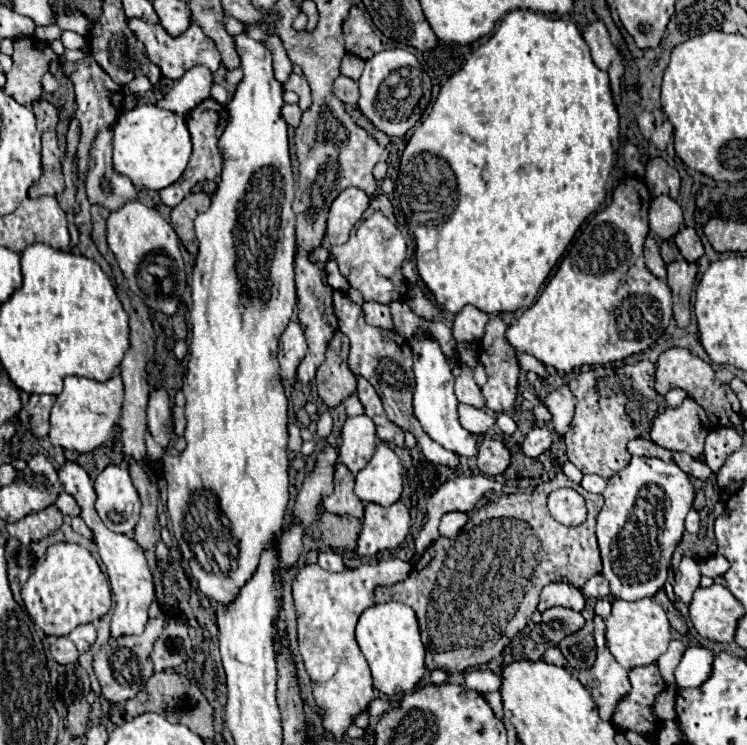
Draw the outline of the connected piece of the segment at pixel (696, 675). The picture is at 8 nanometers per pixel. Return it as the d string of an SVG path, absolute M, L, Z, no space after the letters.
M689 646L683 654L677 670L693 670L693 684L701 686L709 678L709 672L713 668L711 664L713 664L713 654L707 648Z

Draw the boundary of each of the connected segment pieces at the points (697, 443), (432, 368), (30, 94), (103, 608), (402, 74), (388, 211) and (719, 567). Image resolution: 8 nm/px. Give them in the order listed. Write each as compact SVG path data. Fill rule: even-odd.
M691 398L677 408L663 408L651 426L651 440L663 448L687 452L697 458L703 454L703 442L711 422L705 410Z
M417 334L411 340L413 350L413 371L415 376L415 392L413 392L413 409L423 430L439 442L443 448L455 452L457 456L477 456L477 442L471 432L467 432L457 418L457 398L453 392L453 374L445 354L439 344L431 340L427 334Z
M17 38L13 52L13 68L7 72L5 92L19 104L31 106L43 94L41 76L49 70L49 64L59 56L47 42L37 38Z
M57 542L49 546L46 556L33 566L29 580L21 588L21 598L31 620L47 636L67 636L77 626L99 620L109 612L111 586L89 550L79 544Z
M391 48L365 62L363 76L359 78L359 94L359 110L379 130L387 136L405 136L419 122L431 100L431 80L415 54L406 48ZM421 80L425 80L425 90Z
M377 194L371 198L371 204L375 204L375 210L381 212L383 216L393 216L393 206L385 194Z
M709 556L699 566L703 576L723 576L729 570L729 562L723 556Z

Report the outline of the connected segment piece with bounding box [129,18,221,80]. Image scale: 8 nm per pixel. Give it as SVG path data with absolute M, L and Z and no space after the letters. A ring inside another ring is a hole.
M137 18L129 20L129 28L137 36L137 40L141 40L145 44L145 50L147 50L149 60L155 66L159 66L159 70L161 70L163 76L167 76L171 80L179 80L189 68L193 68L197 64L209 68L211 72L215 72L219 68L219 64L221 64L221 54L215 48L215 42L211 38L207 38L203 34L203 30L195 22L191 22L191 26L187 28L187 32L181 34L181 36L177 36L177 38L169 36L159 24L153 26L153 24L147 24L145 20L137 20Z

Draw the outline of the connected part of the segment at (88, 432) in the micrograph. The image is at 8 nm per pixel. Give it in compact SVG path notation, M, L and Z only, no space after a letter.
M67 376L65 388L57 396L51 408L51 426L49 440L53 446L65 450L91 452L111 440L115 424L119 418L119 376L113 376L107 382L97 382L81 376Z

